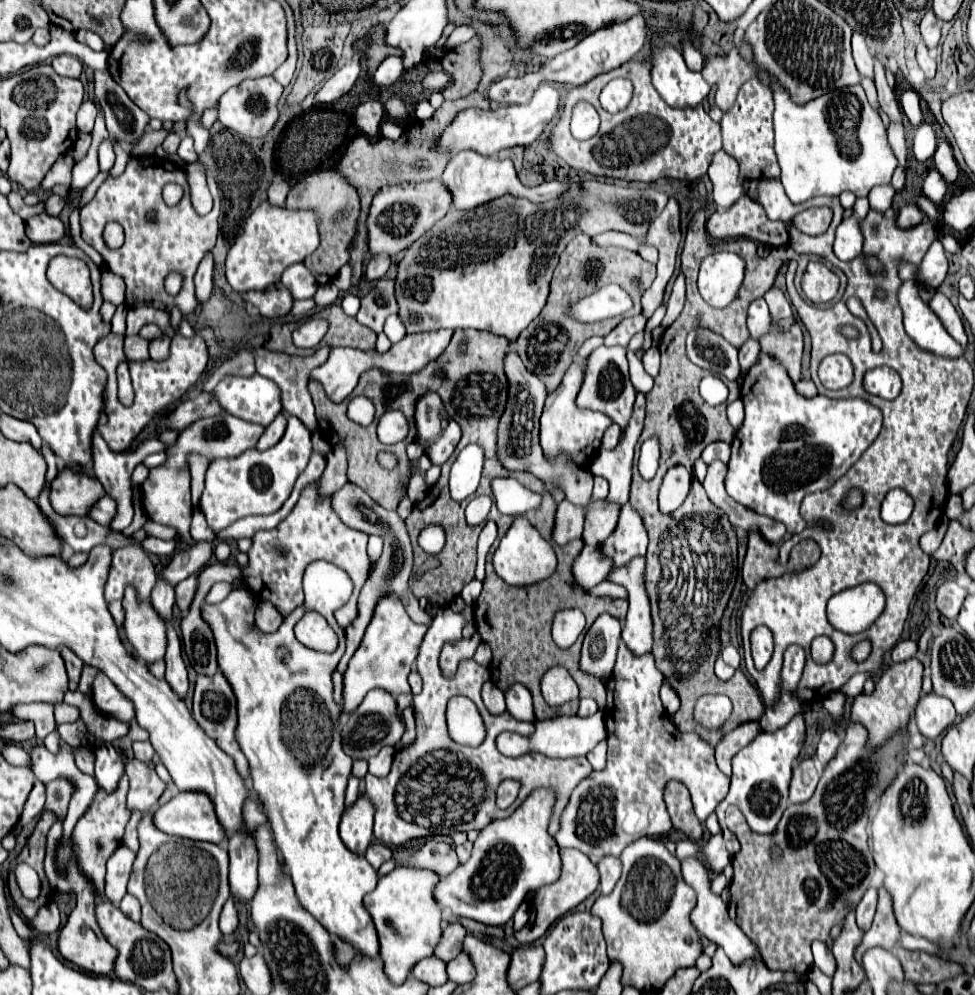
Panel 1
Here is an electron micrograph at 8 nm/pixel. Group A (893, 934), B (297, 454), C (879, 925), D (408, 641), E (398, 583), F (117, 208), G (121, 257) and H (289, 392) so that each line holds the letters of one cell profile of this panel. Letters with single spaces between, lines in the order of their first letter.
A C
B
D
E
F G
H

